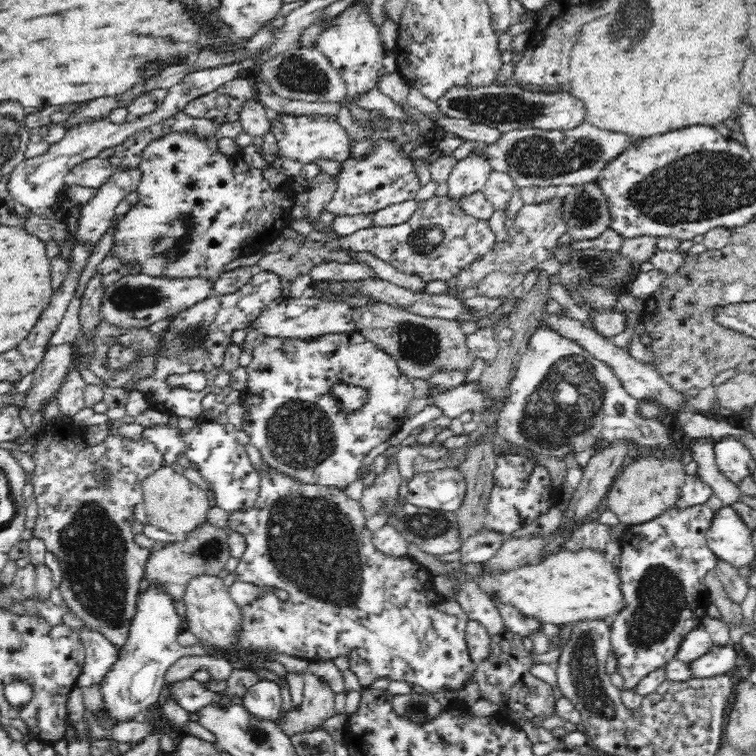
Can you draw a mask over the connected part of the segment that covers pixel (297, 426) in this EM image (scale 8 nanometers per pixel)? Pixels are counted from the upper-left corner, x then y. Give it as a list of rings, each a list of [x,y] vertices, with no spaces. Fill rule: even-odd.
[[[354,329],[350,332],[330,333],[315,338],[292,338],[284,336],[270,336],[269,334],[261,335],[257,341],[257,346],[252,350],[252,360],[245,367],[247,369],[248,379],[246,386],[241,390],[240,402],[246,409],[244,414],[243,430],[250,436],[250,443],[259,451],[266,464],[272,468],[277,468],[293,478],[306,483],[318,484],[322,486],[334,486],[345,489],[350,482],[358,478],[358,473],[362,467],[362,461],[367,454],[382,442],[386,442],[388,438],[398,432],[402,423],[408,418],[405,414],[406,407],[412,398],[414,398],[414,378],[408,376],[398,364],[398,361],[388,354],[378,343],[372,342],[366,338],[360,330]],[[346,385],[356,386],[366,391],[366,402],[362,406],[358,406],[356,410],[346,410],[341,405],[341,399],[335,394],[335,386]]]

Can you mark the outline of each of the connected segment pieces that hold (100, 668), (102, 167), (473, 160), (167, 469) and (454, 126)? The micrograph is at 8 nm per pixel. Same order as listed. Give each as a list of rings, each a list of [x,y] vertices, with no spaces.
[[[90,628],[82,629],[80,635],[85,648],[85,662],[78,679],[80,687],[100,684],[104,676],[112,670],[124,648],[114,645],[108,637]]]
[[[96,157],[78,164],[71,172],[74,174],[74,185],[96,192],[108,182],[114,170],[115,167],[111,166],[108,159]]]
[[[472,152],[452,166],[447,180],[449,185],[447,196],[458,202],[459,197],[482,190],[492,172],[494,169],[488,157]]]
[[[169,463],[163,464],[143,479],[140,488],[143,496],[141,506],[145,506],[149,524],[161,530],[181,536],[207,520],[207,512],[211,508],[208,491],[190,482],[180,472],[176,472]]]
[[[436,116],[432,123],[436,123],[443,133],[453,134],[466,140],[481,141],[481,144],[492,144],[501,132],[496,128],[478,124],[466,119],[452,118],[449,116]]]

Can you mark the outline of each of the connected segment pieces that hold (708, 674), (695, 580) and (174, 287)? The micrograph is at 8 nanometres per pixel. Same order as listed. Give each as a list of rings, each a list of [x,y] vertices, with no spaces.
[[[730,645],[724,646],[714,646],[710,652],[706,652],[703,656],[692,660],[687,664],[687,670],[689,670],[692,680],[702,680],[702,678],[714,678],[720,674],[730,674],[736,672],[735,661],[740,652],[735,650]]]
[[[697,504],[694,506],[682,507],[672,505],[668,510],[659,514],[656,518],[643,522],[639,525],[629,525],[626,527],[624,534],[618,541],[621,547],[621,568],[619,575],[620,582],[620,595],[622,595],[622,608],[616,612],[615,620],[610,624],[610,645],[611,655],[616,658],[616,669],[618,674],[624,679],[624,685],[626,684],[626,691],[631,691],[634,686],[642,679],[656,672],[656,670],[665,670],[666,666],[670,665],[674,660],[678,658],[678,652],[680,652],[680,646],[682,642],[685,642],[686,635],[692,632],[698,625],[702,624],[703,617],[706,617],[706,609],[711,603],[710,591],[705,583],[705,576],[709,570],[714,568],[716,564],[715,552],[707,545],[706,532],[710,528],[714,511],[704,504]]]
[[[125,272],[123,277],[105,288],[101,313],[106,321],[148,327],[160,320],[170,319],[179,311],[191,308],[215,292],[215,280],[207,276],[180,276],[166,278],[142,272]]]

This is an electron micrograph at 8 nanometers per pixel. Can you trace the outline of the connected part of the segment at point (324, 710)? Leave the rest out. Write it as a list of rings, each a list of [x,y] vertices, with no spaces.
[[[308,672],[304,678],[303,684],[304,702],[299,706],[293,704],[292,711],[290,711],[282,720],[280,724],[282,731],[286,735],[292,735],[300,732],[314,731],[318,728],[325,719],[335,716],[335,694],[330,684],[320,676],[312,675]]]

